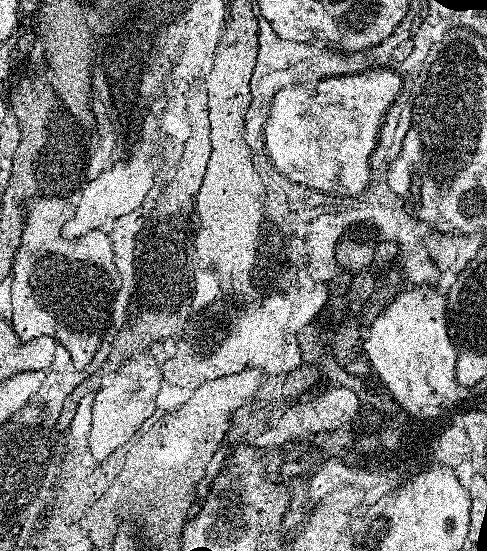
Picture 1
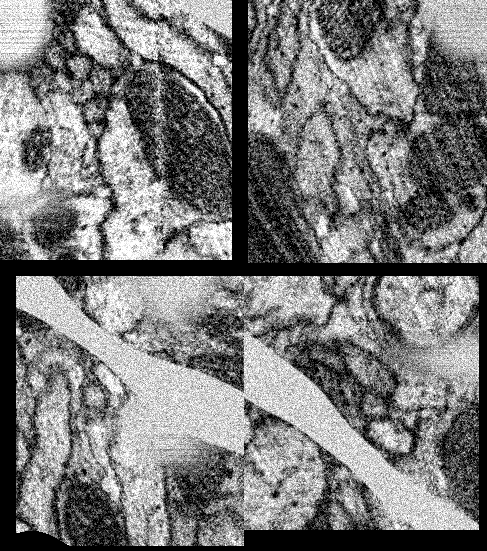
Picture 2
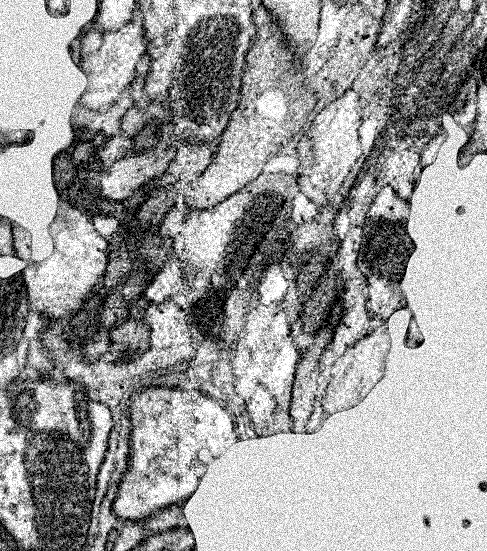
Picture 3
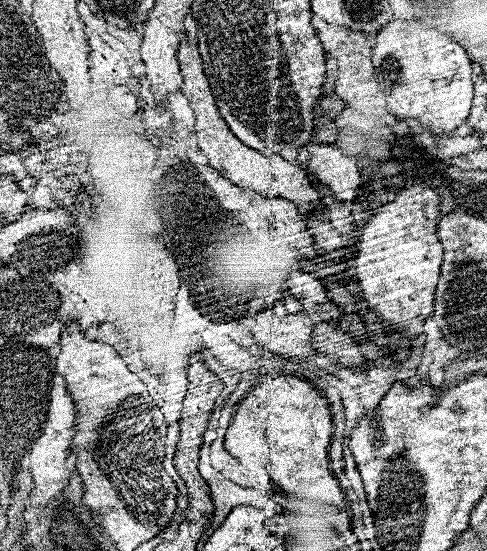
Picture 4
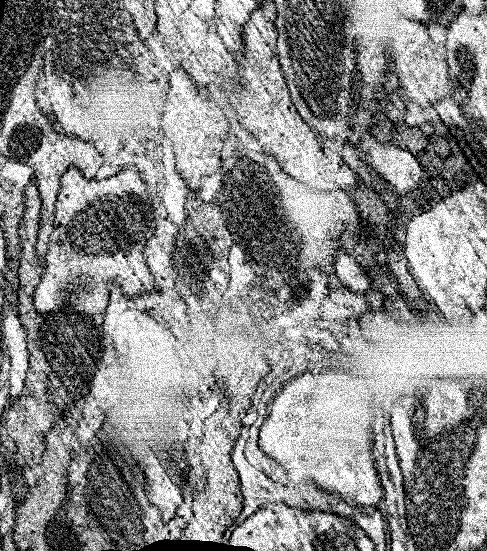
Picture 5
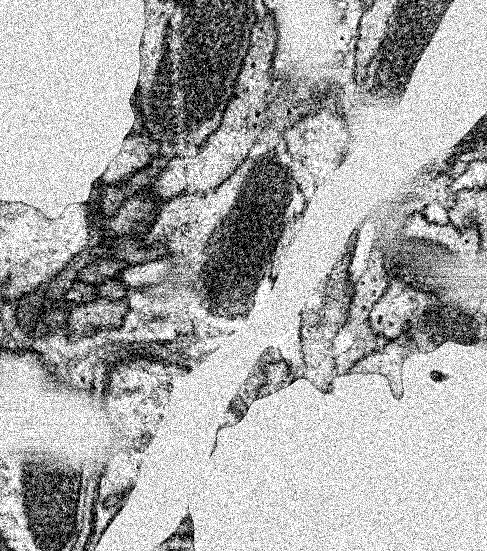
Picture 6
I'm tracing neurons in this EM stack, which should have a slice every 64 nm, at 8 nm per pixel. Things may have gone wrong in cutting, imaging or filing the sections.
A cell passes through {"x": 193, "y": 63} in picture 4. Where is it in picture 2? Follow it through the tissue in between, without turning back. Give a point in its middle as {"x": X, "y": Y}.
{"x": 157, "y": 41}

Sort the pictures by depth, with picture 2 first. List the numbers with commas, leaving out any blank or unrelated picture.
2, 4, 6, 5, 3, 1

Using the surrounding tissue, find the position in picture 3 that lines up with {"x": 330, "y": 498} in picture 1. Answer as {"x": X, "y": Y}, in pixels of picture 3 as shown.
{"x": 114, "y": 84}

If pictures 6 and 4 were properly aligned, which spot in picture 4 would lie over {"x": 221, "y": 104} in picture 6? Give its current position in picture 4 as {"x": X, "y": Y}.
{"x": 229, "y": 108}

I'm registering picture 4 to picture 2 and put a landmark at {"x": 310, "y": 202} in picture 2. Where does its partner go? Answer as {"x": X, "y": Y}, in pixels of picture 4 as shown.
{"x": 161, "y": 263}

